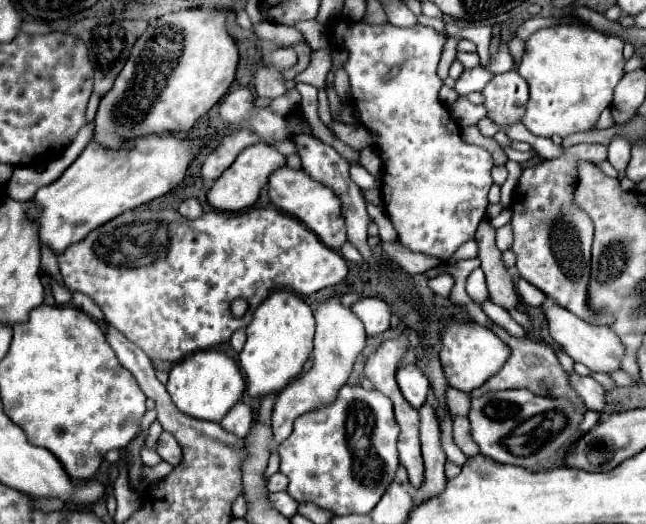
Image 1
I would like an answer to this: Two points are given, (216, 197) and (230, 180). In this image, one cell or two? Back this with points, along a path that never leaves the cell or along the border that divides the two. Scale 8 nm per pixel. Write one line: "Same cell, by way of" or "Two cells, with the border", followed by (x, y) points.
Same cell, by way of (228, 192)

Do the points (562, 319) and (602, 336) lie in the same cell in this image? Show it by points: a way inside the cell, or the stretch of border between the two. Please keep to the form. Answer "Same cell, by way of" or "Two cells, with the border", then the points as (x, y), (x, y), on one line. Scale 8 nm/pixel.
Same cell, by way of (584, 331)

